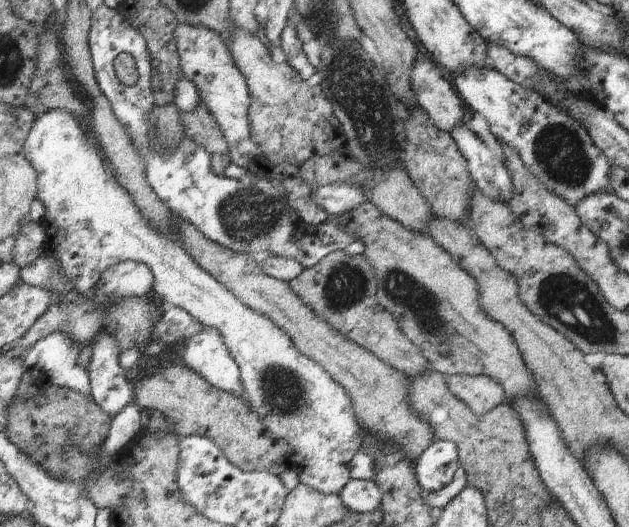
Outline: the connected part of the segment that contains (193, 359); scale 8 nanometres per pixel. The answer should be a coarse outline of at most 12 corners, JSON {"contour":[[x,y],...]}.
{"contour":[[215,328],[182,340],[185,366],[245,402],[240,368]]}

